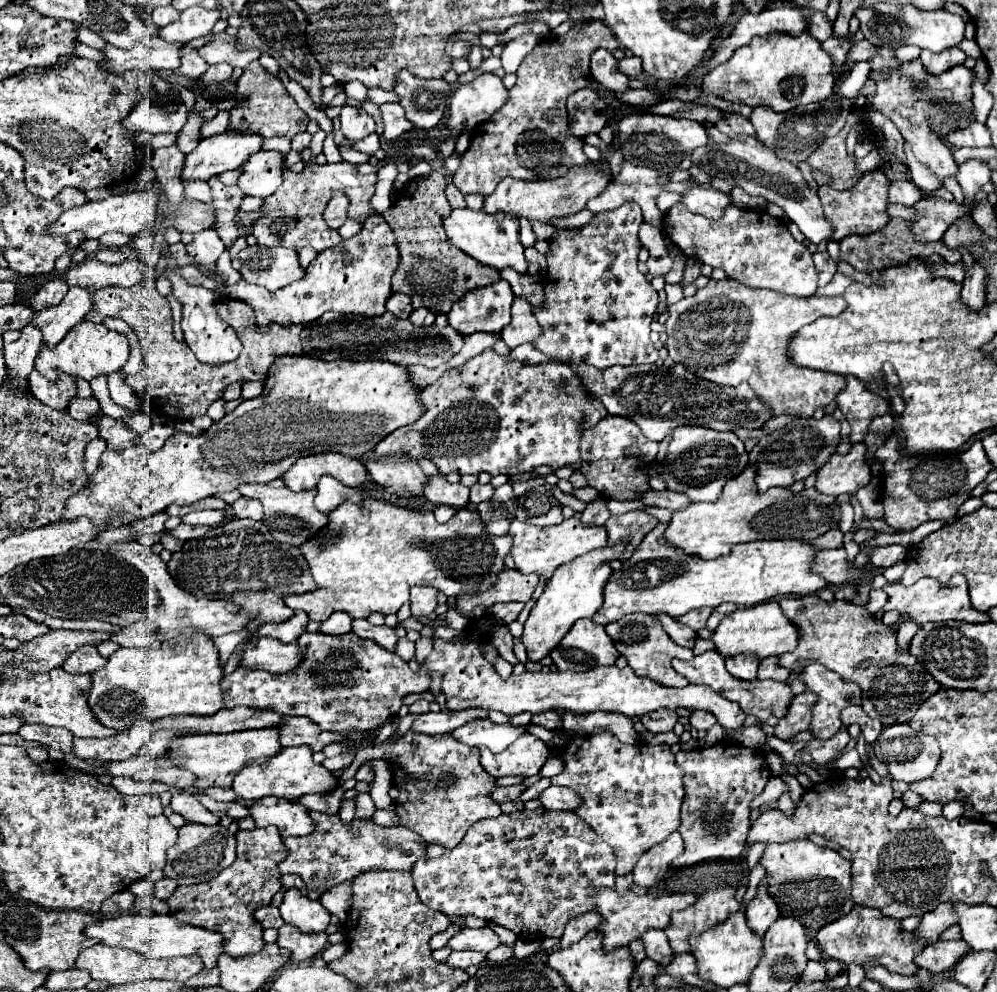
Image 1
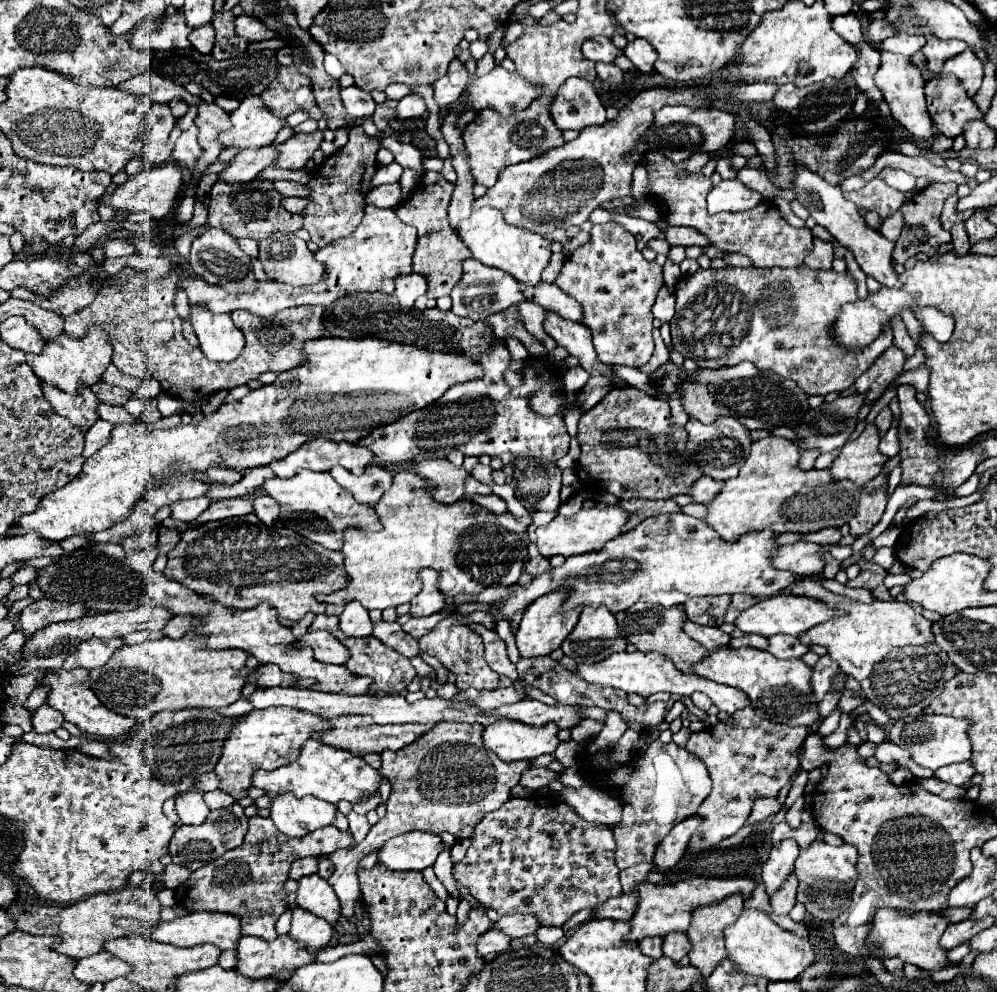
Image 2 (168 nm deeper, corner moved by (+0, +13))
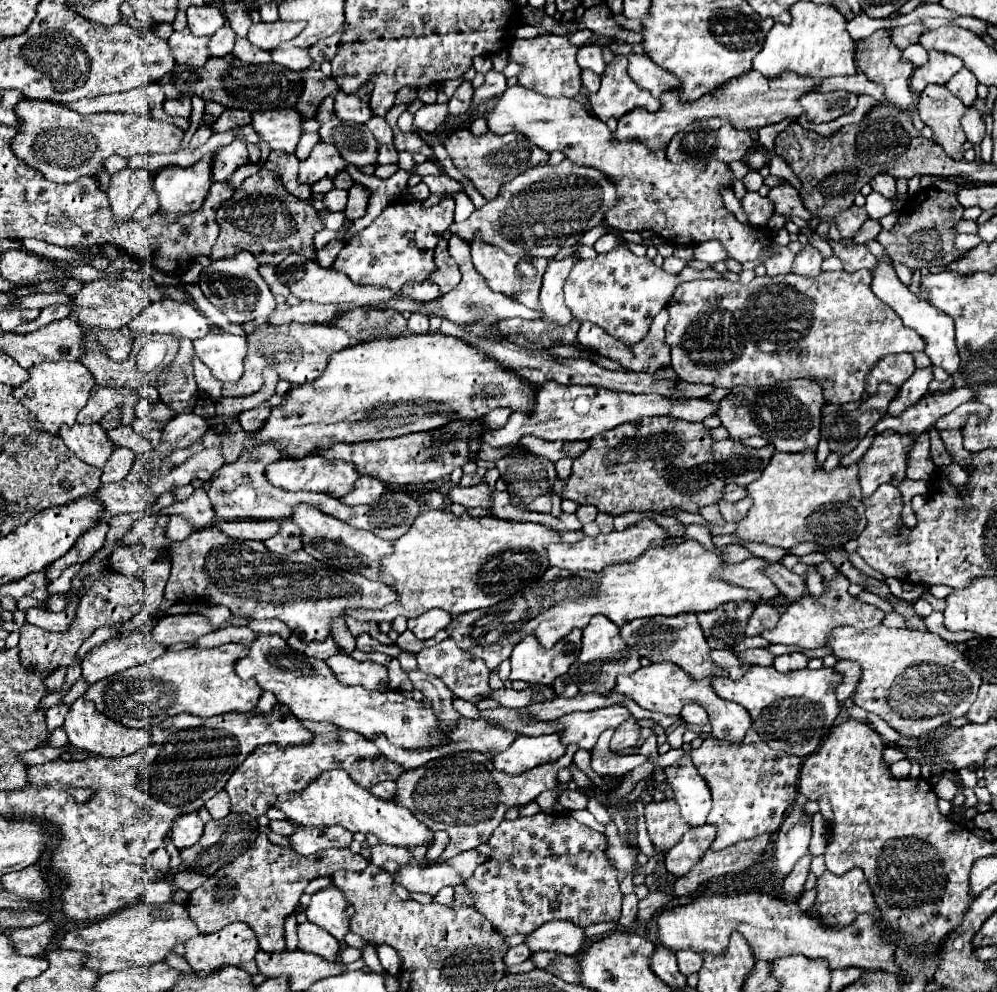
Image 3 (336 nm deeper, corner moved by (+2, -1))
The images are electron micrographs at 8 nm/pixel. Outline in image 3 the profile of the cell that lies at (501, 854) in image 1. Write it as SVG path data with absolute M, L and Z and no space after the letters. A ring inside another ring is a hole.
M539 813L539 815L533 815L533 817L519 817L515 821L503 821L495 833L491 835L489 839L489 845L493 845L493 855L491 855L491 861L483 863L481 867L477 867L475 875L471 879L465 881L465 885L469 889L475 891L475 907L479 913L483 913L491 923L493 927L501 933L501 935L517 935L517 933L533 933L537 927L541 927L541 923L547 923L547 921L553 921L553 919L563 919L563 921L571 921L579 927L589 927L589 925L595 925L595 923L603 923L603 921L617 921L619 915L621 915L621 891L619 891L619 879L617 879L617 869L609 863L605 851L607 851L607 839L603 833L599 831L593 831L585 825L581 825L579 821L575 821L573 817L557 817L557 815L545 815L545 813Z

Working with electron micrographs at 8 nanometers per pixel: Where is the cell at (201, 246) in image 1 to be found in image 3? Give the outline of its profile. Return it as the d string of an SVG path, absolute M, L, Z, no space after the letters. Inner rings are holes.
M241 251L235 257L213 261L209 267L205 267L201 273L199 287L201 287L203 295L217 309L221 309L227 315L227 319L235 325L245 325L245 323L251 323L257 319L265 319L273 313L277 303L275 303L273 293L269 291L269 285L259 275L259 267L261 265L253 253Z

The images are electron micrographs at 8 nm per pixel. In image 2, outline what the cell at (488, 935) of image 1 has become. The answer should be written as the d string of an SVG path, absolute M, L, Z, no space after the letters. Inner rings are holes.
M505 915L499 917L495 923L491 923L491 929L499 929L501 933L505 933L507 937L525 937L525 935L533 935L537 931L539 923L533 915Z

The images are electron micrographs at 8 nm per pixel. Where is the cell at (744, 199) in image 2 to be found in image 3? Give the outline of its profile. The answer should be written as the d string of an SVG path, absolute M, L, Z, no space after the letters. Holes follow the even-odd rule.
M747 191L747 195L741 199L745 213L749 215L749 223L755 227L765 227L771 215L775 213L773 201L769 197L761 197L759 193Z

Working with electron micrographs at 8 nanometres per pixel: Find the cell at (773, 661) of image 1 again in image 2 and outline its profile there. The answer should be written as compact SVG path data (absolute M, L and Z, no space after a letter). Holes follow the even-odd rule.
M773 635L769 637L767 651L777 659L799 659L803 653L809 651L809 647L799 643L799 639L791 635Z

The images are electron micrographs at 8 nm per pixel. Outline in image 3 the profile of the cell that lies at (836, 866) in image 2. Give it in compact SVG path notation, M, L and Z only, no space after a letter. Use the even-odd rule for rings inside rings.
M851 869L849 873L837 877L829 871L825 871L819 879L817 879L817 901L815 901L815 909L817 909L817 917L823 919L823 923L827 927L847 927L857 915L863 913L877 913L877 905L873 899L873 891L863 875L861 869Z

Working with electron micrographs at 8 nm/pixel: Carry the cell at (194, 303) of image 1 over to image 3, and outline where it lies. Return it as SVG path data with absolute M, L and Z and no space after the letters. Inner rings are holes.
M221 329L193 341L197 357L211 369L213 377L223 383L237 383L243 375L245 337L229 335Z

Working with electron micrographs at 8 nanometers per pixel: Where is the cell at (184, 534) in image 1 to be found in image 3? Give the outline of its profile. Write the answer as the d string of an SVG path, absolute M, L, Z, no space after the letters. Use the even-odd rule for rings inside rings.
M231 521L231 523L217 523L225 535L233 539L257 539L265 541L269 535L277 535L279 521Z

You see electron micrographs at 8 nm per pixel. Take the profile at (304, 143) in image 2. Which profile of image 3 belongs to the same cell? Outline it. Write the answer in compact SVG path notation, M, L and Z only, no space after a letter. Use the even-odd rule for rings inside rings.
M317 143L311 155L301 161L299 181L301 183L315 183L323 177L333 179L347 167L345 159L341 159L341 153L331 143Z

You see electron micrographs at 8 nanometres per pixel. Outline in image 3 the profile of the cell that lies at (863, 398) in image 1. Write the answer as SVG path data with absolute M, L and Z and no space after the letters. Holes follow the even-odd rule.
M899 353L899 355L887 355L885 359L881 359L873 371L869 373L867 379L867 393L875 393L879 383L889 381L895 387L901 387L901 383L905 383L915 371L915 361L911 353Z

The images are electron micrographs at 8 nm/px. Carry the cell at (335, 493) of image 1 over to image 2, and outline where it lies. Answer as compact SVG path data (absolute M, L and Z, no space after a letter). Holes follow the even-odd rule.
M339 465L329 473L347 493L355 497L355 501L367 505L375 505L381 495L391 487L391 475L377 465L367 465L363 475L353 475Z

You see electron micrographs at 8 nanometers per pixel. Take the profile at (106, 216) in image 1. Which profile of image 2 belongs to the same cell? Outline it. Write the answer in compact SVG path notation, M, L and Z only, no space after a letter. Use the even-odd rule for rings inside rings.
M163 165L163 167L141 171L139 175L127 179L111 195L99 197L97 203L113 207L113 211L117 211L117 213L141 213L143 211L151 219L163 219L165 215L169 215L173 211L173 205L179 199L181 187L183 187L181 167L177 167L177 165Z

